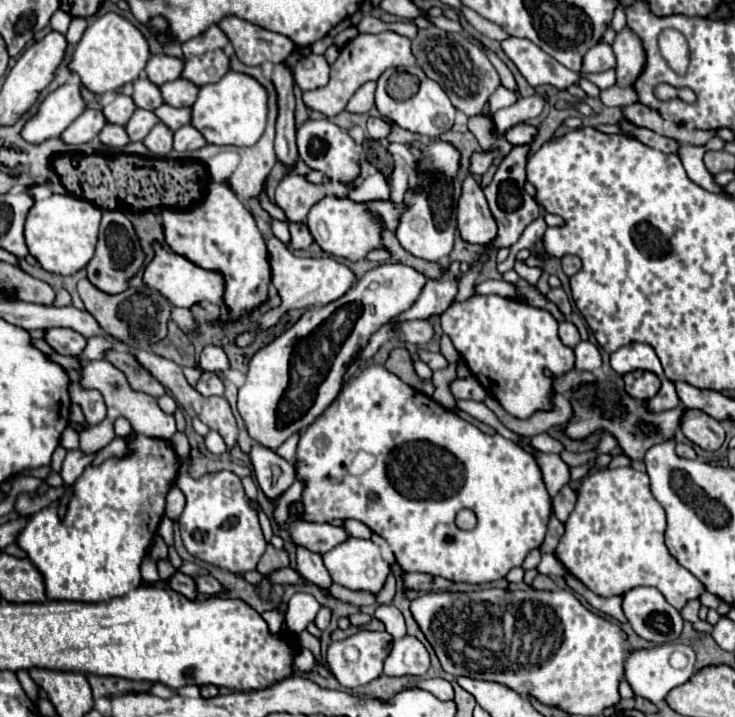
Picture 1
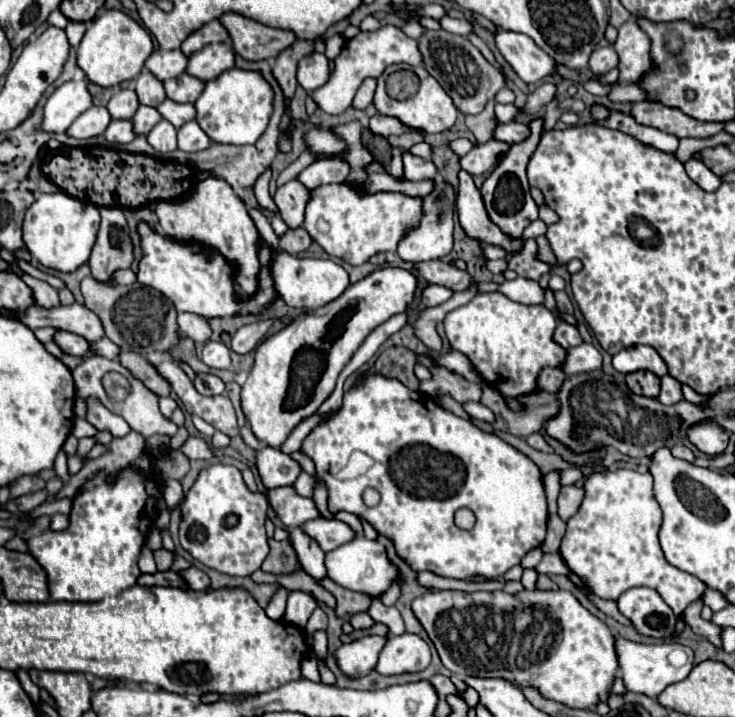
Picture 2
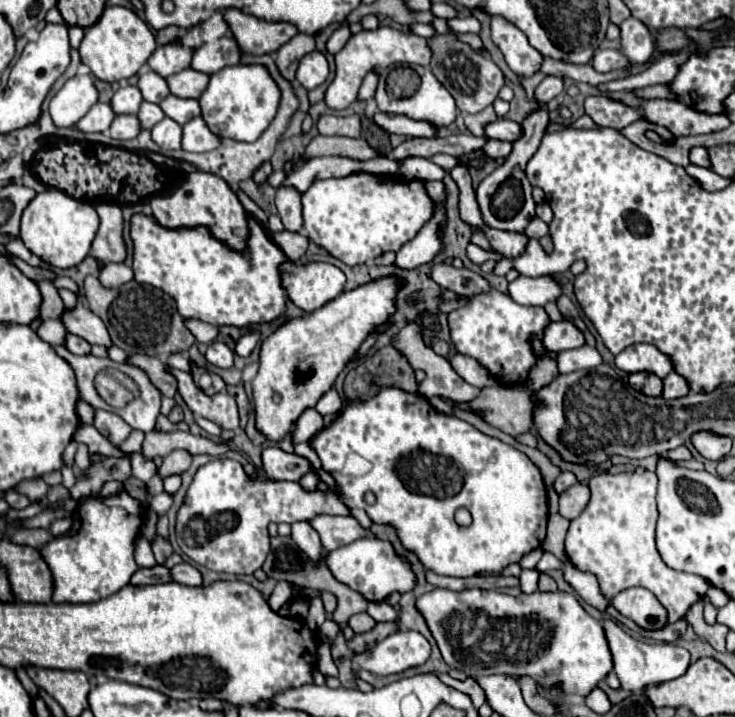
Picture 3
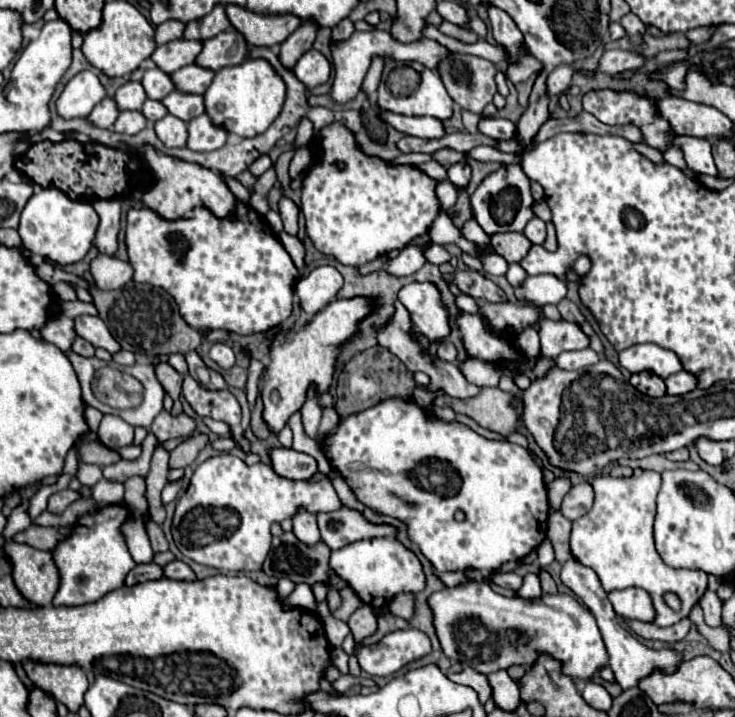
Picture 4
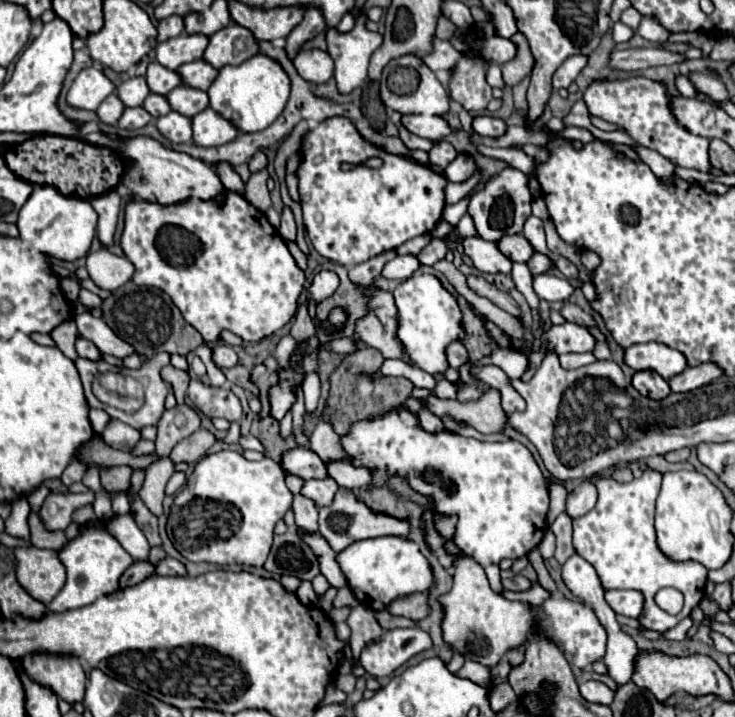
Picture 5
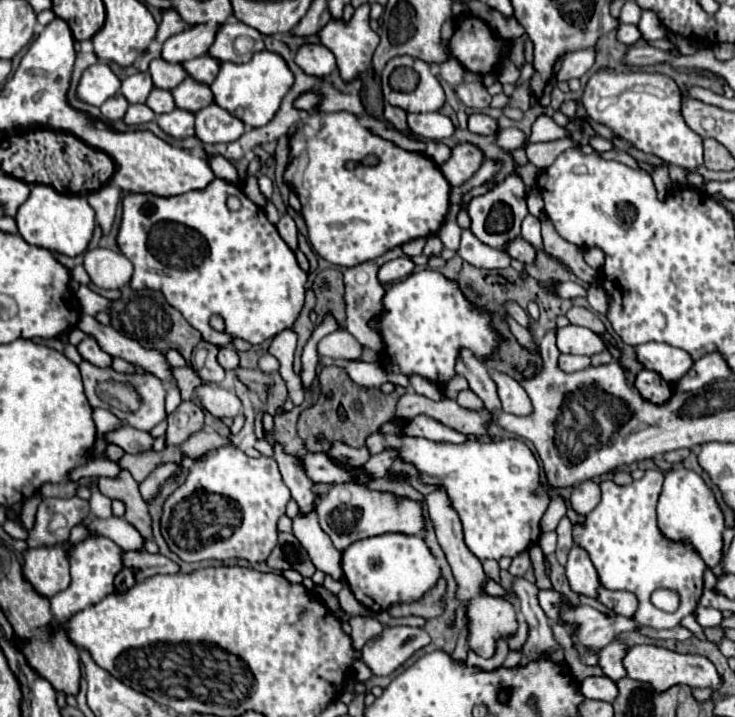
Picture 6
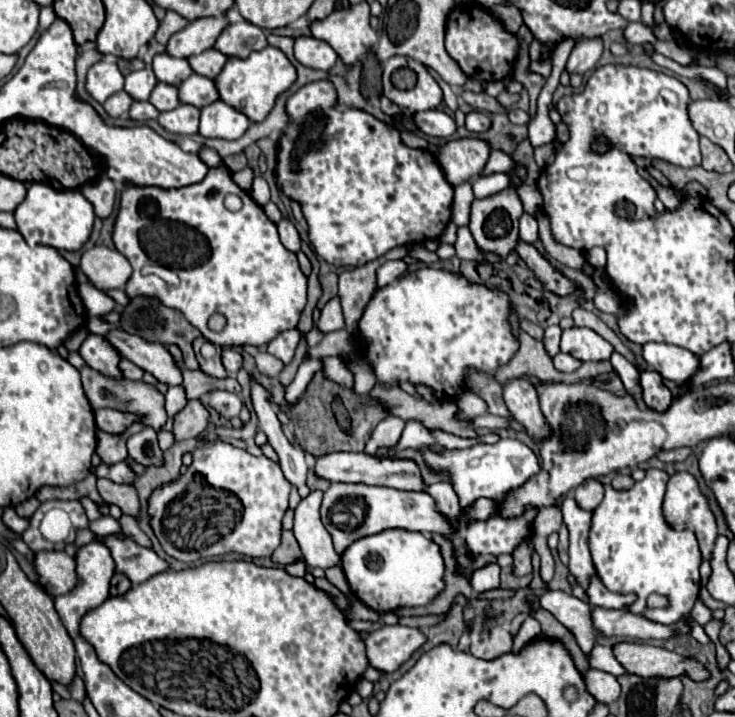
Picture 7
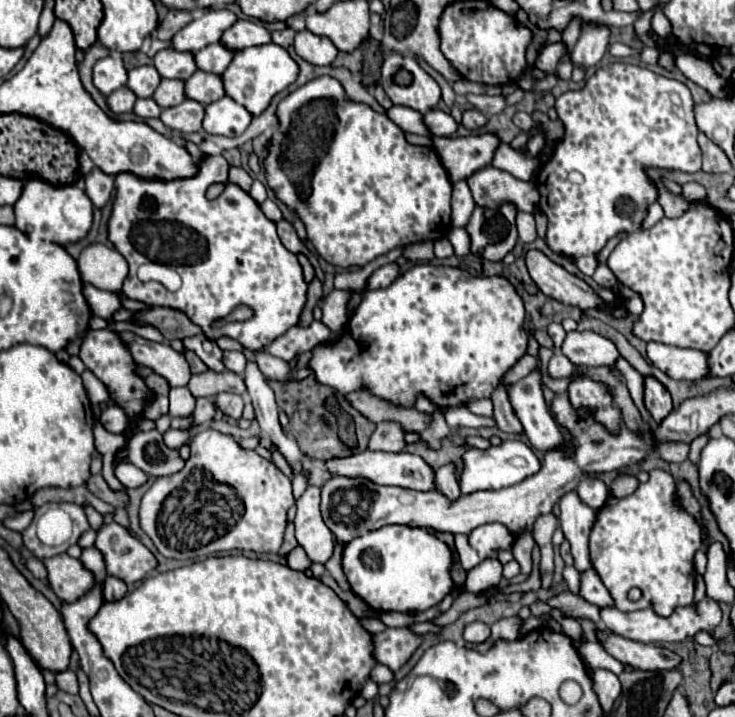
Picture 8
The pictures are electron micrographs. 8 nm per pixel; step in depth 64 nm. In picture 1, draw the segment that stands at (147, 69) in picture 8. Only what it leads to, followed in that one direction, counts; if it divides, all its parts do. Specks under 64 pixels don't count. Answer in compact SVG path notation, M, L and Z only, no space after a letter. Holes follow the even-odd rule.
M116 94L116 98L108 106L102 108L102 114L108 124L124 126L130 120L130 116L134 114L134 110L136 110L136 106L134 106L134 102L130 102L130 96Z

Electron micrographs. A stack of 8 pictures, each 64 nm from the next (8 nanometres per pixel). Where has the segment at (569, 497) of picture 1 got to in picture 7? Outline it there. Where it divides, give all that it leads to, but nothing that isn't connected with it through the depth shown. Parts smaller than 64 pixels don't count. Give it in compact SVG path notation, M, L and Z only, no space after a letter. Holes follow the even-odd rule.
M594 478L582 482L582 486L578 486L574 490L576 504L582 510L588 510L588 512L592 512L602 502L602 498L604 498L604 486L598 480L594 480Z

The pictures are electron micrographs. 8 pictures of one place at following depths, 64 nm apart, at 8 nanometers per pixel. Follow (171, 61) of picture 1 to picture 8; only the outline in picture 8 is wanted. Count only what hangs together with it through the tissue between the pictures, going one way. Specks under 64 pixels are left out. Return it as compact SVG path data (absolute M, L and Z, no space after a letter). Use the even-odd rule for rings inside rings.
M228 8L208 10L200 18L192 20L172 38L172 48L178 52L192 52L196 54L208 44L220 40L224 30L228 30L236 22L236 16Z

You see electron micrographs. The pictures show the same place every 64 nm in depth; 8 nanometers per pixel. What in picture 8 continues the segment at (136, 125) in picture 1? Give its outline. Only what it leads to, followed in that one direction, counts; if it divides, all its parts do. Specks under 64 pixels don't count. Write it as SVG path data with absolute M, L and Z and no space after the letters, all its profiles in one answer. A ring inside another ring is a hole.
M166 78L158 84L156 92L152 94L152 100L160 108L172 108L184 102L184 82L166 82Z

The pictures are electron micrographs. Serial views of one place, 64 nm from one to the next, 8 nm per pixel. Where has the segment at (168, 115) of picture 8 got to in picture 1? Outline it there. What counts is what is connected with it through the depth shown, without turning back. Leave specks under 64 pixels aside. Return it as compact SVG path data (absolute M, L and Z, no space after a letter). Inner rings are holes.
M156 124L150 134L144 138L144 146L158 158L164 158L170 150L172 150L172 136L174 132L172 130L166 130L166 126L162 124Z

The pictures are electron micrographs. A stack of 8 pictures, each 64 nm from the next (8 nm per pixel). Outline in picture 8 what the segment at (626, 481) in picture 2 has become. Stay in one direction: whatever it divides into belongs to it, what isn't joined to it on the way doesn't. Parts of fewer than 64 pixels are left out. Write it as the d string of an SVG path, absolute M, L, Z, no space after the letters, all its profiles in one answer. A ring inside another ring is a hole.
M650 470L648 482L640 484L630 496L616 498L608 494L590 534L592 566L616 600L616 608L634 612L652 606L662 618L668 618L678 606L692 604L696 584L694 554L700 546L700 526L690 514L674 506L674 478L664 470ZM630 588L642 590L638 602L628 600Z

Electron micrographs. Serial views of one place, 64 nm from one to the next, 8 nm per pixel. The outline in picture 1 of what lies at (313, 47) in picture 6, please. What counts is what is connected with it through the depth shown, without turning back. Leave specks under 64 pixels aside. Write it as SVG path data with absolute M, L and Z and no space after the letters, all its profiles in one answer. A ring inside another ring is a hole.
M308 54L294 66L292 76L294 76L294 82L300 86L300 90L306 92L306 90L316 90L326 86L328 72L330 72L330 66L324 56Z

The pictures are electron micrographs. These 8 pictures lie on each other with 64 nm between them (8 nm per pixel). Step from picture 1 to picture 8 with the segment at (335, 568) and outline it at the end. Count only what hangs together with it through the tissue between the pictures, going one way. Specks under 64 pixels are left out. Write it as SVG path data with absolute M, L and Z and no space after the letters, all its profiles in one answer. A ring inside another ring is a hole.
M384 526L382 530L364 534L348 542L342 556L342 568L352 592L376 612L422 612L436 606L454 588L450 566L450 548L428 530L410 526Z

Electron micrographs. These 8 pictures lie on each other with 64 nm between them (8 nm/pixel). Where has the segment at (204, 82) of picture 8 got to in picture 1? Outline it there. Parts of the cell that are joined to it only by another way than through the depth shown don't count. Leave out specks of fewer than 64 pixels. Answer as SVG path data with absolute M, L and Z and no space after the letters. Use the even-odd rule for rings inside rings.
M162 104L158 110L154 110L154 114L156 114L156 116L160 118L160 122L162 122L164 126L168 126L172 132L190 122L190 108L178 110L178 108L172 108L172 106Z

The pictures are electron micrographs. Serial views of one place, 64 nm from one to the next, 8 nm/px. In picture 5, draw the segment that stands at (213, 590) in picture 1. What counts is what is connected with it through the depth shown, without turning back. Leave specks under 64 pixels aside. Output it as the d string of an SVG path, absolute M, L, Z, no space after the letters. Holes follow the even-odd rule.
M164 558L158 566L156 566L156 574L160 576L186 576L186 566L174 558Z

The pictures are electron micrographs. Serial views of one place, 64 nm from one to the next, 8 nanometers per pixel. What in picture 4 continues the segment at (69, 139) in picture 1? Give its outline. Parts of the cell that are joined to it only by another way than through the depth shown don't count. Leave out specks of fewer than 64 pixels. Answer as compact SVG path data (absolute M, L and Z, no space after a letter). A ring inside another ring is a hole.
M104 98L102 102L98 102L94 110L88 114L88 122L92 122L98 128L106 128L106 130L112 128L116 118L118 118L118 108L114 106L112 98Z

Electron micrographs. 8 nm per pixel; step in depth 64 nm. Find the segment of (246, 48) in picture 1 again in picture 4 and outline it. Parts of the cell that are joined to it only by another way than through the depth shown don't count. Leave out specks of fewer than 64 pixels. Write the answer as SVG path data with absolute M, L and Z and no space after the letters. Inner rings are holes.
M228 4L226 16L230 24L240 32L248 46L276 46L282 44L302 22L296 16L262 16L242 6Z

